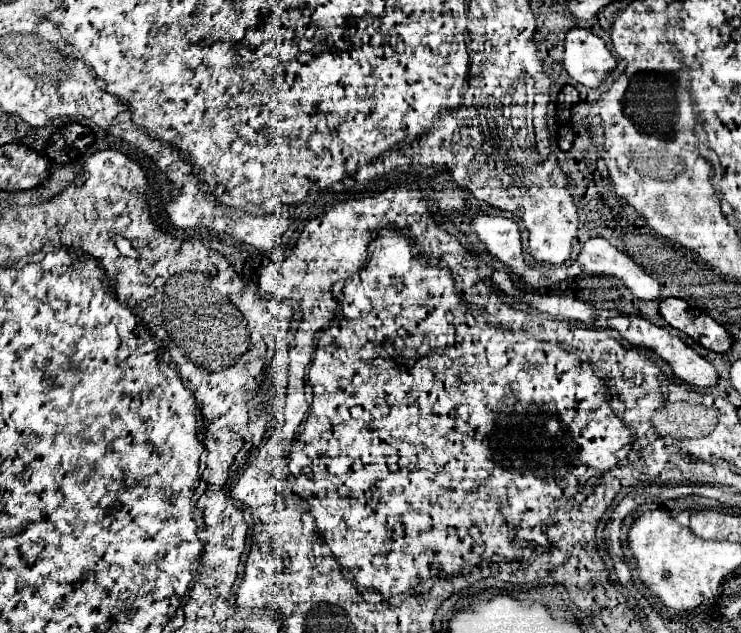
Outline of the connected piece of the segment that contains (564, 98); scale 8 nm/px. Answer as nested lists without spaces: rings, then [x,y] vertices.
[[[565,85],[562,88],[560,96],[558,95],[558,101],[561,101],[560,104],[573,105],[577,104],[580,101],[579,93],[572,85]]]

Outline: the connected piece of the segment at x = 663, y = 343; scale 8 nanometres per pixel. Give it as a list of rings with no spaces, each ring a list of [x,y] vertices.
[[[632,318],[630,328],[628,328],[622,336],[624,336],[630,344],[634,344],[634,346],[644,346],[644,348],[648,348],[648,350],[654,350],[662,360],[666,360],[666,362],[672,366],[674,374],[676,374],[680,380],[684,380],[684,382],[688,382],[688,384],[692,384],[692,386],[700,386],[700,388],[716,386],[716,384],[718,384],[718,374],[716,374],[714,366],[712,366],[708,360],[704,360],[696,350],[692,350],[688,344],[684,344],[678,336],[672,336],[668,330],[664,330],[664,328],[660,328],[660,326],[652,324],[652,322],[648,322],[648,320],[644,320],[644,318]]]

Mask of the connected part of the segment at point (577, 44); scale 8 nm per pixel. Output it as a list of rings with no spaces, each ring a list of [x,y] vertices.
[[[572,28],[566,34],[564,68],[578,84],[598,88],[606,82],[618,60],[608,50],[606,42],[586,28]]]

